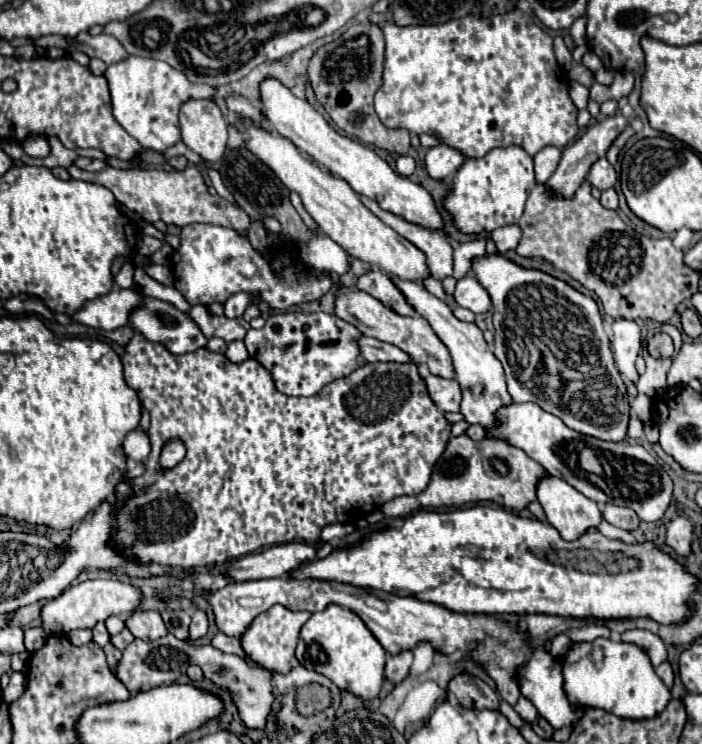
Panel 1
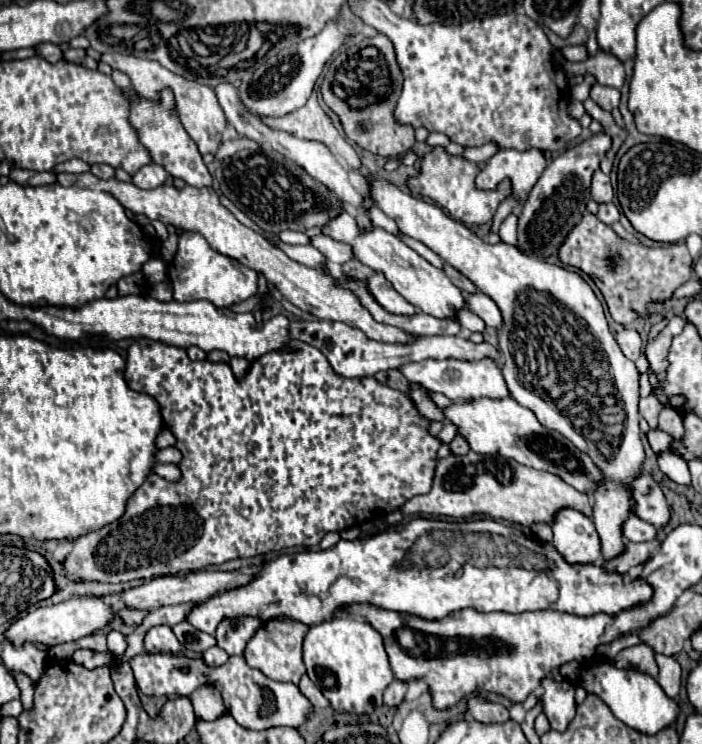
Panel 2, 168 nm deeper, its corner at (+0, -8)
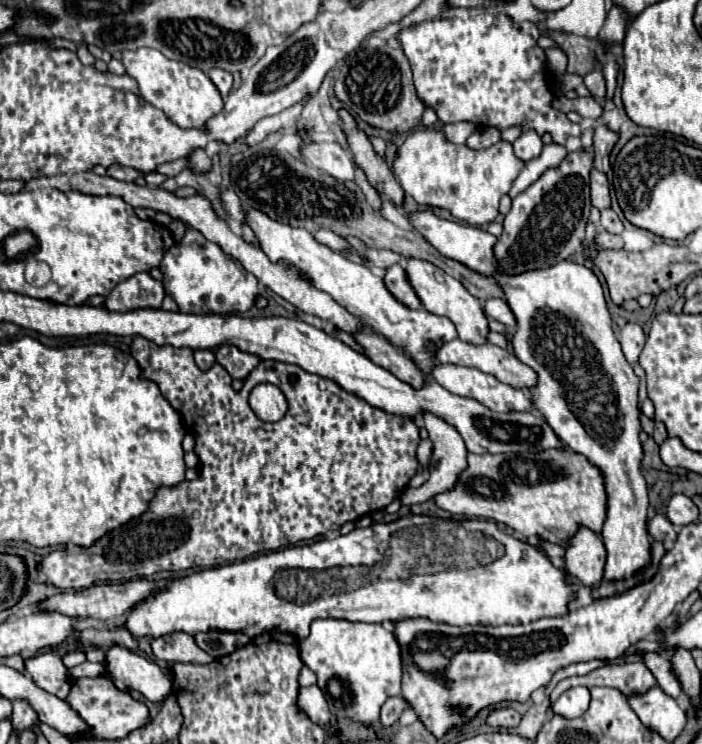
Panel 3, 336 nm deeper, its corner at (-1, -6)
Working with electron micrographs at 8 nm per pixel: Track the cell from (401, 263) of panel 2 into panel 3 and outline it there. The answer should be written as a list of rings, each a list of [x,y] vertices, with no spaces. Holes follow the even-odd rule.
[[[409,258],[409,264],[407,264],[405,272],[407,272],[407,278],[409,278],[411,286],[415,288],[417,296],[421,298],[425,310],[429,310],[431,314],[449,318],[457,326],[459,338],[463,342],[477,344],[477,346],[487,342],[489,320],[487,320],[487,316],[481,308],[481,302],[475,296],[471,296],[459,280],[451,278],[449,274],[443,274],[443,270],[439,270],[437,266],[431,266],[431,262],[423,262],[423,260],[417,260],[417,258]]]

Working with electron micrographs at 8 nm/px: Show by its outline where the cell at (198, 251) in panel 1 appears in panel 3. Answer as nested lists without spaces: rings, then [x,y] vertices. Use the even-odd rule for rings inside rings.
[[[189,228],[183,240],[165,252],[159,270],[163,272],[165,294],[187,314],[241,314],[251,308],[257,296],[257,278],[195,228]]]

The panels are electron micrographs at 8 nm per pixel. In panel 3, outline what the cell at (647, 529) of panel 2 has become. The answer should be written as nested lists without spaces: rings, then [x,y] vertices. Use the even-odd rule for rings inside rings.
[[[657,514],[655,518],[651,518],[649,520],[649,534],[655,538],[655,540],[659,540],[659,542],[669,542],[667,546],[673,546],[673,542],[677,540],[677,530],[675,530],[675,526],[667,520],[667,516],[663,516],[663,514]]]

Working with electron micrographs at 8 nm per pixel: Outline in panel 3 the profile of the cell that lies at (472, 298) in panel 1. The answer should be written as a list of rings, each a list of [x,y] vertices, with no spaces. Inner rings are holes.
[[[491,298],[491,300],[487,300],[483,310],[485,310],[485,314],[487,314],[489,318],[503,322],[509,330],[515,330],[517,320],[515,320],[515,316],[513,316],[509,304],[507,304],[503,298]]]

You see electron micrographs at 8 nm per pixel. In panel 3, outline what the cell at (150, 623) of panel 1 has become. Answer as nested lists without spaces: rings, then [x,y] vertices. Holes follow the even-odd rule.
[[[167,634],[163,638],[153,640],[151,648],[159,660],[165,660],[169,664],[175,664],[175,662],[209,664],[213,662],[213,656],[203,652],[191,634]]]

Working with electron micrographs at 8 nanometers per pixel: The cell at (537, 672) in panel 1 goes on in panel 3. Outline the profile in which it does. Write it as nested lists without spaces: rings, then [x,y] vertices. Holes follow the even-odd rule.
[[[585,686],[571,688],[563,692],[555,702],[553,702],[553,712],[563,716],[563,718],[577,718],[587,712],[591,702],[591,692]]]

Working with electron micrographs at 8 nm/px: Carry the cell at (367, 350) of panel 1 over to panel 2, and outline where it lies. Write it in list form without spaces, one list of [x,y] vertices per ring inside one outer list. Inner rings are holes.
[[[482,358],[480,362],[462,362],[462,360],[422,360],[422,362],[406,362],[398,368],[410,382],[424,386],[432,392],[442,392],[450,400],[460,402],[468,398],[506,398],[510,396],[506,382],[498,364],[492,358]]]

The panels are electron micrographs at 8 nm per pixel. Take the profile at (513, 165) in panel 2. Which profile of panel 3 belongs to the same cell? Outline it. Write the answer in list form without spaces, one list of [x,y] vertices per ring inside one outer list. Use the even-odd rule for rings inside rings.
[[[535,130],[523,132],[523,134],[513,142],[515,156],[521,158],[523,162],[527,162],[527,160],[531,160],[531,158],[537,158],[537,156],[541,154],[541,148],[543,148],[541,136],[539,136]]]

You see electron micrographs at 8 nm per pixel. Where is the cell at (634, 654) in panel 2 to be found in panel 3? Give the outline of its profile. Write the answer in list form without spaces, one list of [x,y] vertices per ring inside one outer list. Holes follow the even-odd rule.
[[[645,664],[603,666],[603,668],[597,668],[597,670],[589,672],[587,676],[573,676],[573,678],[561,680],[553,688],[551,700],[555,702],[565,690],[569,690],[573,686],[587,686],[587,688],[593,688],[593,686],[609,686],[609,688],[617,688],[625,696],[641,696],[649,688],[657,686],[657,682],[655,682],[653,674],[647,670]]]

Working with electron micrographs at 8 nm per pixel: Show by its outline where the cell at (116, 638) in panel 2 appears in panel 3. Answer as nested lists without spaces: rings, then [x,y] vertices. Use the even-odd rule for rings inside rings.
[[[113,646],[107,652],[107,674],[121,690],[137,690],[155,704],[163,704],[171,694],[167,674],[155,662],[151,664],[123,646]]]

